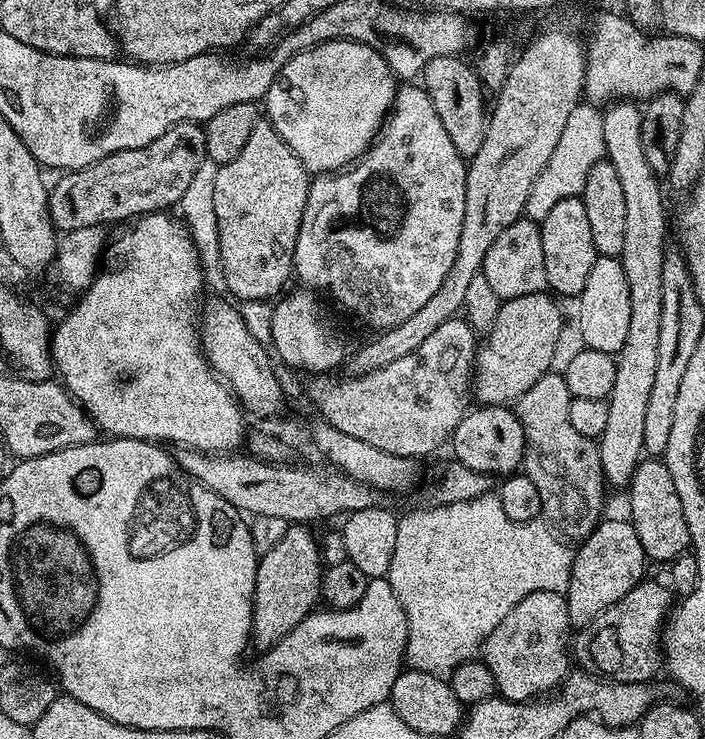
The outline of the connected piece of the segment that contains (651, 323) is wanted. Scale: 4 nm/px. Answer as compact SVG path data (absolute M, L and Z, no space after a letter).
M613 102L603 109L602 138L604 139L604 155L618 170L618 178L622 181L622 195L626 198L626 235L622 237L622 254L619 262L622 270L626 270L626 283L630 285L630 327L626 330L626 342L622 342L622 350L615 353L616 377L614 386L608 393L608 409L610 415L606 422L606 430L602 430L600 439L600 461L605 481L620 490L627 489L632 481L634 470L639 466L644 443L644 419L646 406L650 399L650 390L654 386L654 373L658 366L658 337L662 331L662 262L670 232L670 216L664 213L664 196L660 193L661 181L650 170L646 163L646 154L642 151L642 116L641 109L632 102Z

